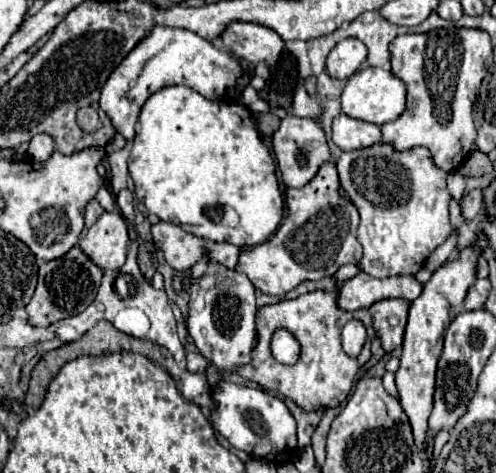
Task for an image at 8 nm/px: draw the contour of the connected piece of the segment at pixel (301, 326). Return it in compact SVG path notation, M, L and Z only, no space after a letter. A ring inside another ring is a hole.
M334 288L332 292L326 292L326 290L306 292L294 300L282 300L282 302L258 308L256 334L258 336L256 336L256 346L252 348L252 362L244 364L244 366L236 366L234 374L242 376L254 384L260 384L264 390L276 392L286 400L296 402L304 410L318 410L320 406L334 408L346 400L346 396L354 384L356 372L370 358L370 342L374 338L374 328L372 328L372 318L368 314L368 310L364 310L364 308L354 310L354 312L340 310L338 288ZM354 318L360 320L368 330L368 340L358 358L350 358L348 354L344 354L344 350L340 346L340 330L346 322L350 322ZM276 328L288 328L302 346L300 360L294 366L282 366L270 354L270 338Z

